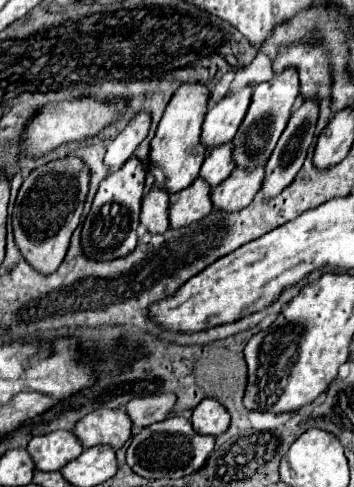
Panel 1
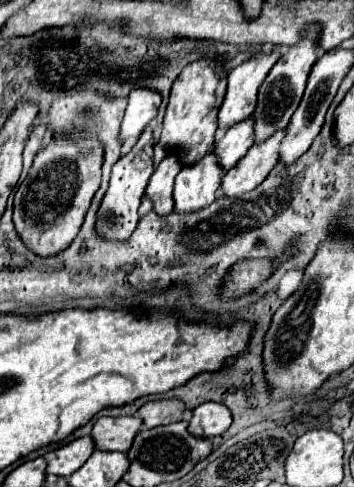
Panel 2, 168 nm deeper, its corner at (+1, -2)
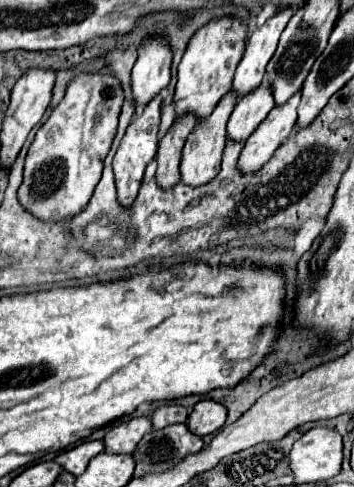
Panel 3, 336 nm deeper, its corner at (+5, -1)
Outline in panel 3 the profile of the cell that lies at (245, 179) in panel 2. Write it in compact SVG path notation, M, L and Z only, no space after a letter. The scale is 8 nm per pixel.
M295 93L287 103L275 105L267 119L259 123L255 133L245 141L245 147L239 157L239 169L245 173L251 173L259 169L267 159L271 159L271 153L293 133L293 125L297 121L297 105L299 105L301 93Z

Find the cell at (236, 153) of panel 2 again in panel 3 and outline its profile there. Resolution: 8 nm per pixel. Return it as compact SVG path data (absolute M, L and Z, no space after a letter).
M259 85L255 91L241 97L237 101L237 105L231 113L229 125L227 125L229 137L237 139L237 141L245 141L273 107L275 107L273 89L265 87L265 85Z

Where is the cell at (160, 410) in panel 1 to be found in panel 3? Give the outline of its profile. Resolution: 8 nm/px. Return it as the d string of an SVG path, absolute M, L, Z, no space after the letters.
M163 405L151 415L151 421L153 421L153 429L163 429L173 423L185 423L187 417L189 417L189 409L181 405Z

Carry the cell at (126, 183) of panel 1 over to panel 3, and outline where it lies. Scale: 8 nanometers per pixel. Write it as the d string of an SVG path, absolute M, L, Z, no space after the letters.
M161 95L153 97L145 109L141 111L141 115L137 115L129 127L127 127L127 133L115 153L115 159L113 159L113 171L115 171L115 183L117 183L117 197L119 197L119 203L121 205L131 205L131 201L135 201L137 197L137 191L139 191L139 185L141 185L141 179L143 179L143 173L145 173L145 167L147 163L155 157L157 153L157 133L159 133L159 123L161 123Z

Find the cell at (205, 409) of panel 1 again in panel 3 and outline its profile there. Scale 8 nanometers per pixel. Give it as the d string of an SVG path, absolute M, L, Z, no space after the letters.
M199 401L189 415L187 427L191 429L191 433L205 437L217 433L225 425L225 417L227 417L225 405L217 401Z

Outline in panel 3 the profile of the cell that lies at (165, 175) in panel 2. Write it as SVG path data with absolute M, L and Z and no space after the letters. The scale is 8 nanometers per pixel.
M187 113L187 115L179 115L175 119L175 123L167 129L165 137L159 141L159 149L157 149L157 173L155 179L159 183L159 187L167 189L171 185L175 185L179 181L179 163L181 163L181 151L185 145L185 139L189 137L191 129L195 127L197 117Z

